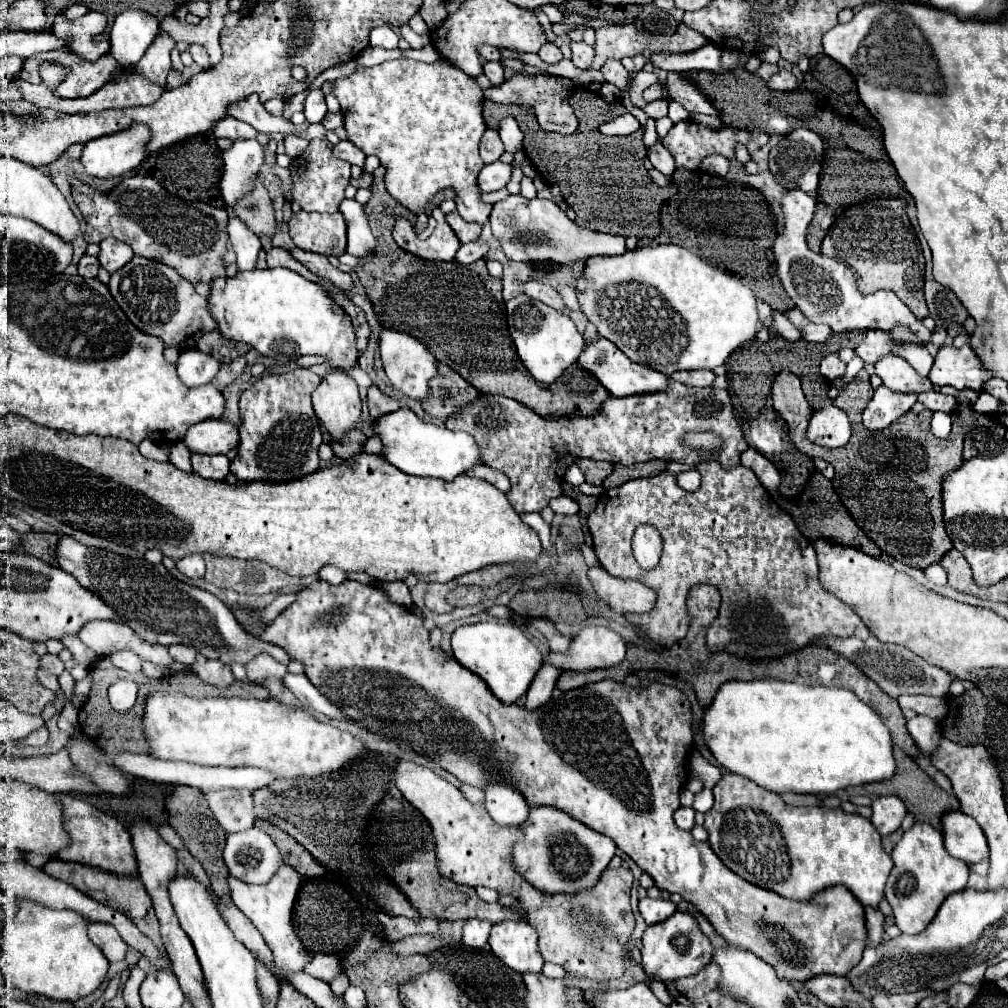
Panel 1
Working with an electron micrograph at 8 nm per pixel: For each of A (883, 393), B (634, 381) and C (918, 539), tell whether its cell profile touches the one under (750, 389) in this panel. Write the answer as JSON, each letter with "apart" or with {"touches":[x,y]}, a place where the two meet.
{"A":"apart","B":{"touches":[738,349]},"C":{"touches":[773,382]}}

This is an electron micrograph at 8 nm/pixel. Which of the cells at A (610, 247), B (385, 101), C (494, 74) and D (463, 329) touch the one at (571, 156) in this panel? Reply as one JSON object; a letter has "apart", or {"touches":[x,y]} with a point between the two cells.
{"A":{"touches":[593,229]},"B":{"touches":[482,115]},"C":"apart","D":"apart"}

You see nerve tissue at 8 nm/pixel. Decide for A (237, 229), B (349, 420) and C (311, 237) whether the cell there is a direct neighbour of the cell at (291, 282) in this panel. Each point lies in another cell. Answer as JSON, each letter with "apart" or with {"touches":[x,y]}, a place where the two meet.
{"A":{"touches":[247,270]},"B":{"touches":[341,371]},"C":"apart"}

